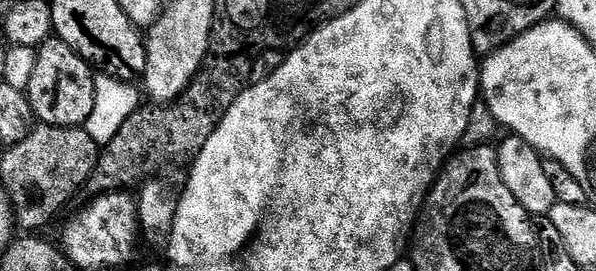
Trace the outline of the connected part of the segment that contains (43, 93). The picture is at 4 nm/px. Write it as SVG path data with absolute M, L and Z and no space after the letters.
M56 36L42 42L36 54L27 85L29 106L36 121L47 126L84 127L91 116L91 108L95 108L94 67Z

